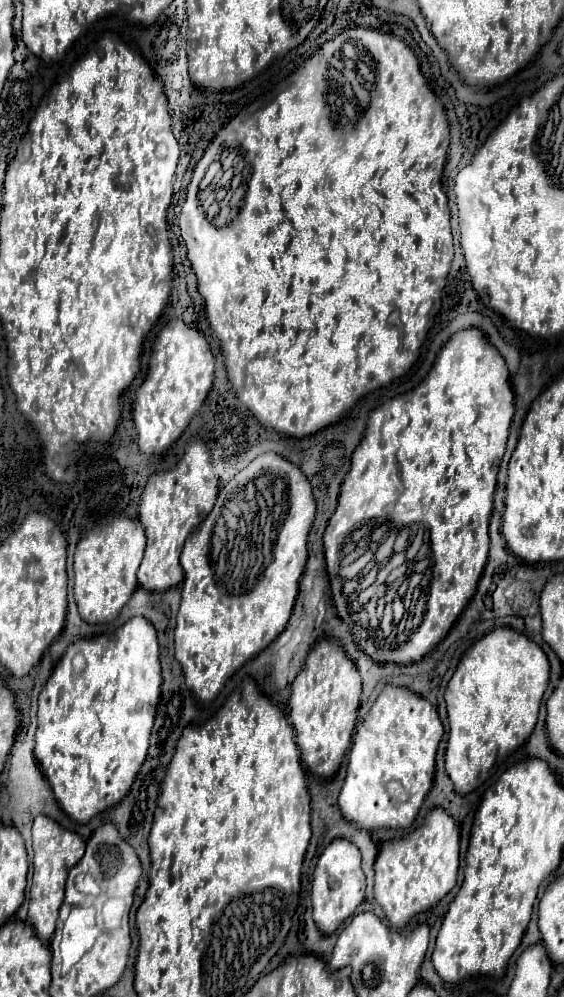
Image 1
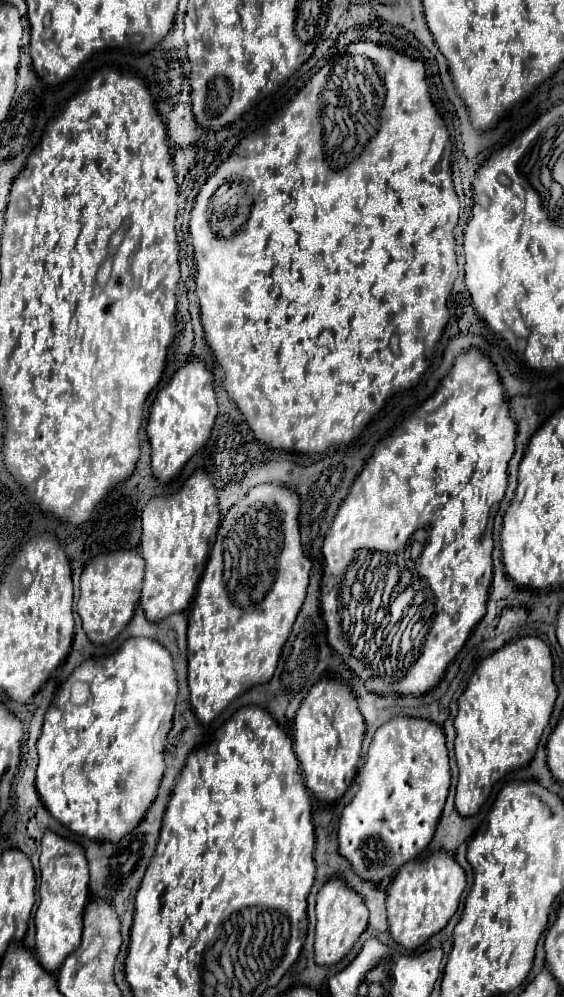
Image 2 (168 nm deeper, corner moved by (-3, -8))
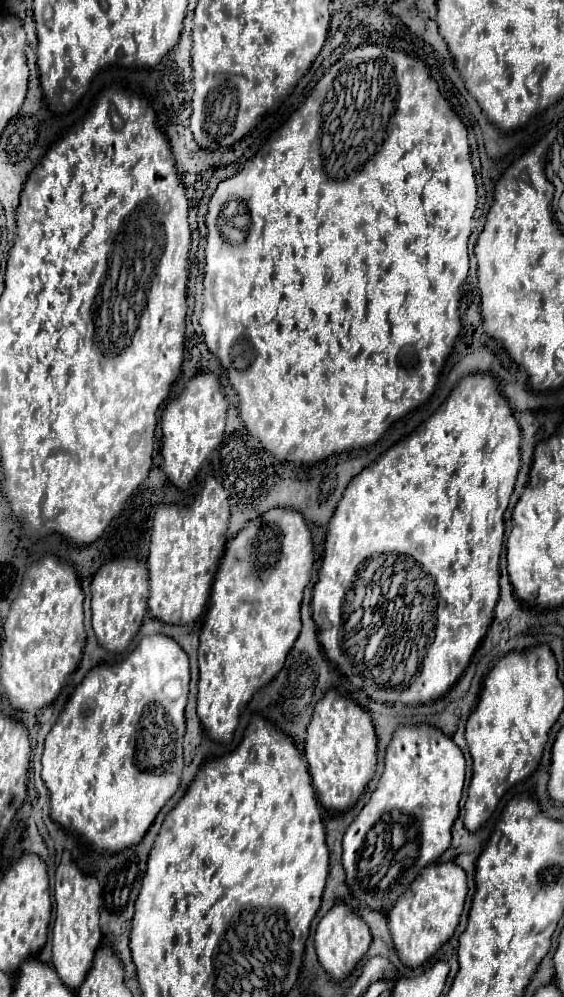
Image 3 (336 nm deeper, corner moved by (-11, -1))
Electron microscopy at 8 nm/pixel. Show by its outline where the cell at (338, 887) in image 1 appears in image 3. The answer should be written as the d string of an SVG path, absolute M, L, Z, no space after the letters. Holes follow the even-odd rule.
M336 899L332 909L320 919L318 929L316 929L316 937L314 937L320 965L330 973L330 977L334 981L340 981L356 967L356 963L366 955L370 941L372 941L372 935L370 935L366 921L358 915L356 909L352 909L342 899Z

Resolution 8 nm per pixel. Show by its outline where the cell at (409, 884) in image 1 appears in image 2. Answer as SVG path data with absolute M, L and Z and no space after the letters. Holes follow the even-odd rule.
M436 852L434 856L430 856L424 862L408 862L408 864L404 864L400 868L400 872L396 874L396 878L392 880L392 884L388 888L388 898L386 898L388 932L390 932L392 940L396 944L404 946L406 950L416 950L428 938L438 934L448 924L448 920L454 916L454 912L458 910L464 886L466 886L466 874L460 868L460 864L454 860L454 856L450 856L448 852Z

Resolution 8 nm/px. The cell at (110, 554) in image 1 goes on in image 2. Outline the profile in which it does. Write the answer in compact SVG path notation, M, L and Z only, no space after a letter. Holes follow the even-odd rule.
M120 550L94 558L80 578L78 614L84 624L84 632L92 644L110 644L132 620L136 604L140 600L144 578L144 558L138 550Z

